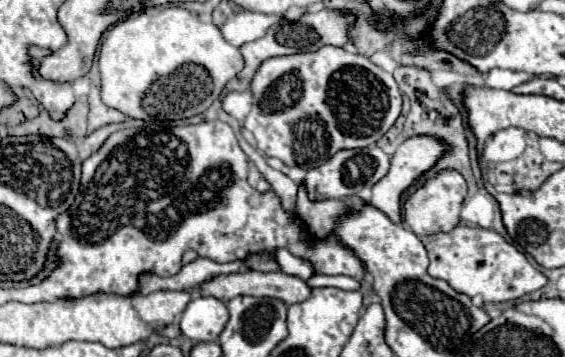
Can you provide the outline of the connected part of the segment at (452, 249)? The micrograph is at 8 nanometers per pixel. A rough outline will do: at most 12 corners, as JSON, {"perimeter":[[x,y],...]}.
{"perimeter":[[494,230],[424,236],[428,272],[486,302],[548,278]]}

